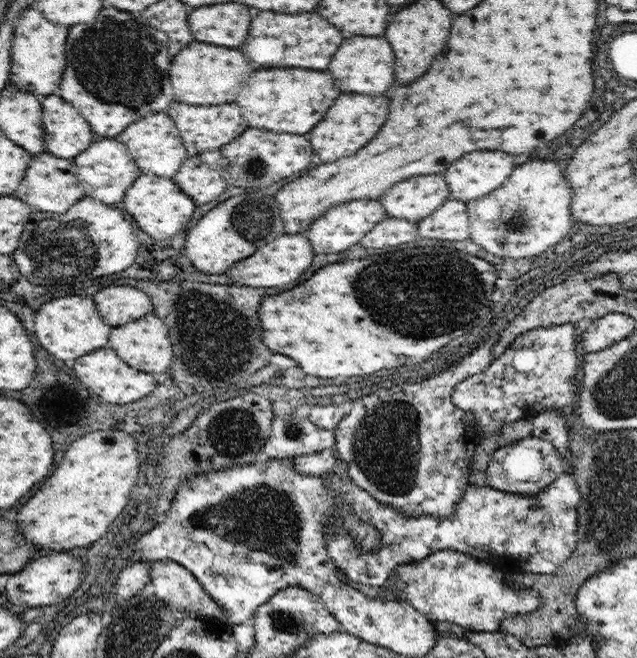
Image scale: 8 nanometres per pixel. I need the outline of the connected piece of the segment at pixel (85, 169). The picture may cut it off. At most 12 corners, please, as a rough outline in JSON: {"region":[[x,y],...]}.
{"region":[[98,138],[74,160],[84,196],[122,202],[141,175],[128,148]]}

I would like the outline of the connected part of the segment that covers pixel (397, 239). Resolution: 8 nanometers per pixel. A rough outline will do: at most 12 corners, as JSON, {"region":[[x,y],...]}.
{"region":[[386,218],[362,238],[366,248],[390,248],[420,238],[415,221]]}

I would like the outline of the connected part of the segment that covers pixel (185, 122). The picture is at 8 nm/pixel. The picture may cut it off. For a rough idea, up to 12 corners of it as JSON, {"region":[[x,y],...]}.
{"region":[[170,104],[188,157],[213,151],[248,124],[232,104]]}

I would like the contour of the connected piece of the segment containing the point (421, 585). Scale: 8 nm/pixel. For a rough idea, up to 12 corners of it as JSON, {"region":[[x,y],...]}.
{"region":[[438,550],[400,565],[391,598],[432,622],[500,631],[539,608],[501,570]]}

